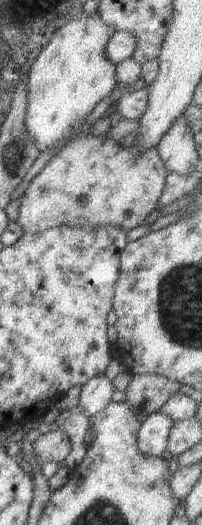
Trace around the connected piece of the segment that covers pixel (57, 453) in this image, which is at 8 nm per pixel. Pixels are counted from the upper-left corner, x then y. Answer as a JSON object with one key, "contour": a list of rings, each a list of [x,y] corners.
{"contour":[[[59,428],[56,431],[41,434],[33,443],[33,448],[40,463],[50,463],[50,461],[60,463],[70,455],[72,443],[70,436]]]}

